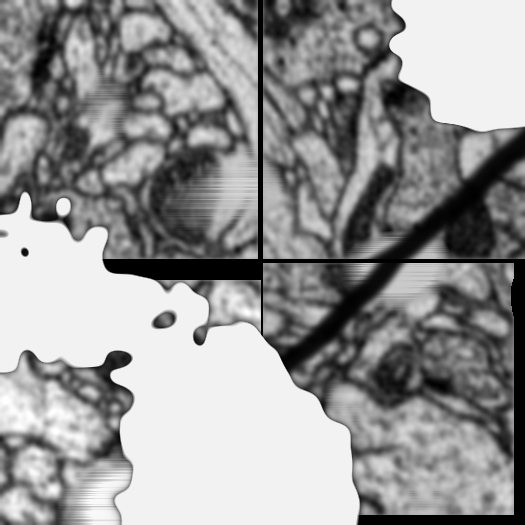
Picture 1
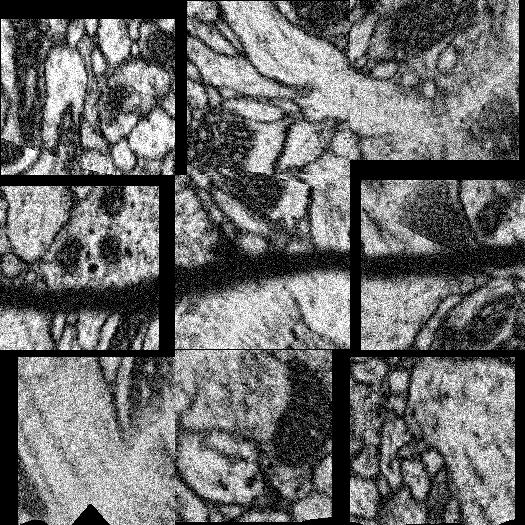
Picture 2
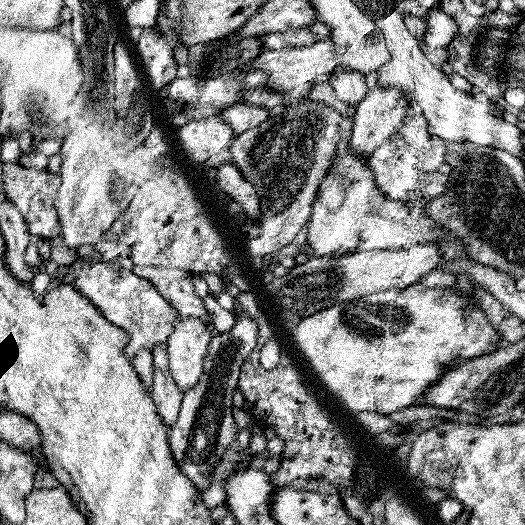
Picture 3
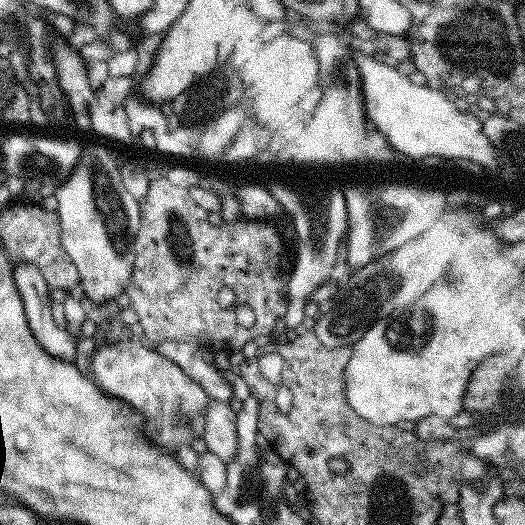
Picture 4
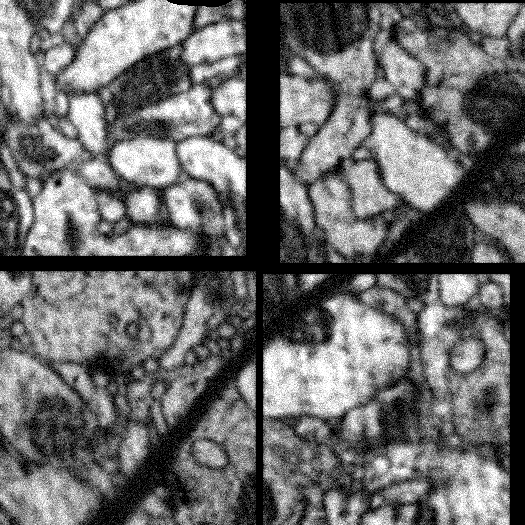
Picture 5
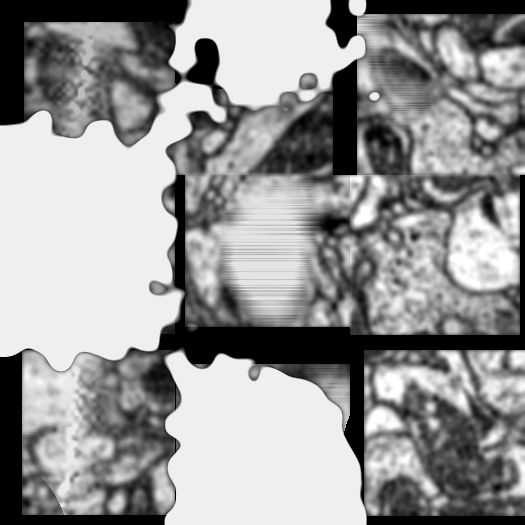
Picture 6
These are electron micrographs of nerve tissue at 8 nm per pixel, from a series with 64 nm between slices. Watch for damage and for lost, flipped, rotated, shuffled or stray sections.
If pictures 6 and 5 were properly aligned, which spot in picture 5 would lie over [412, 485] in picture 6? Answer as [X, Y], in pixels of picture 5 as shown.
[225, 283]

